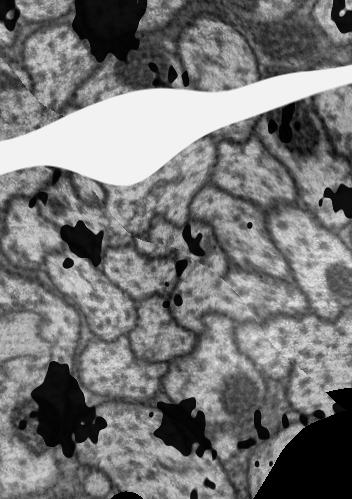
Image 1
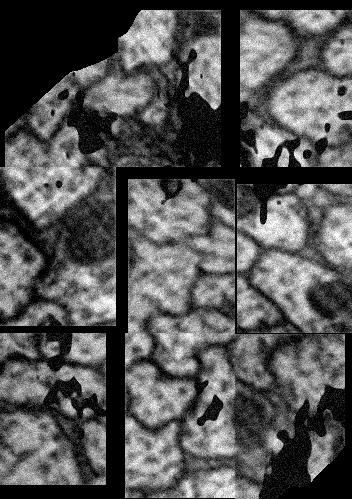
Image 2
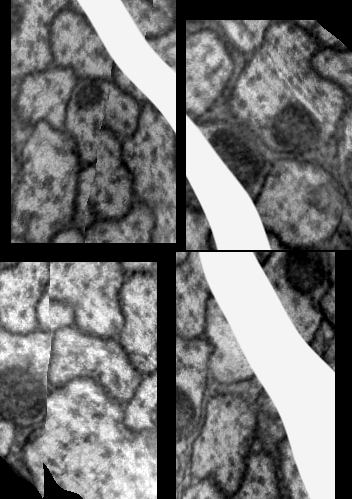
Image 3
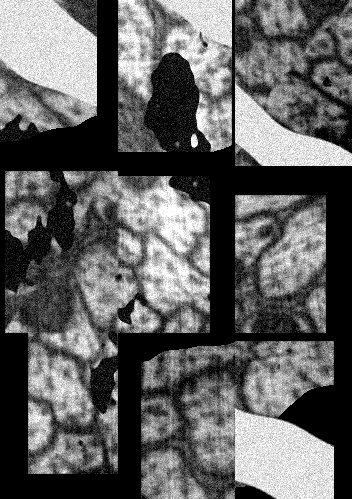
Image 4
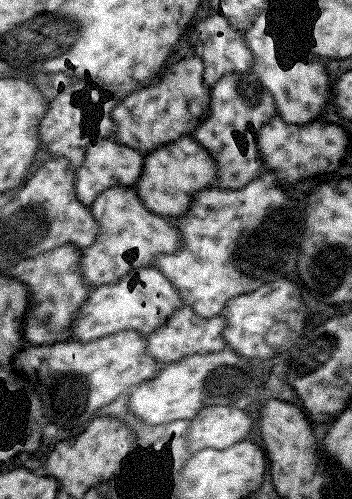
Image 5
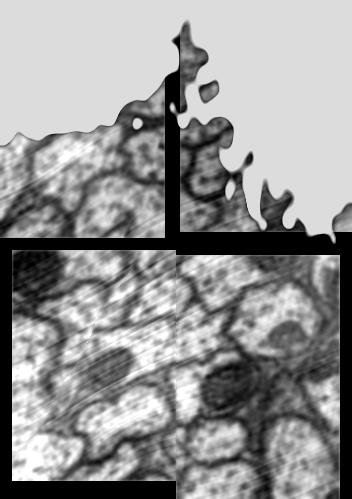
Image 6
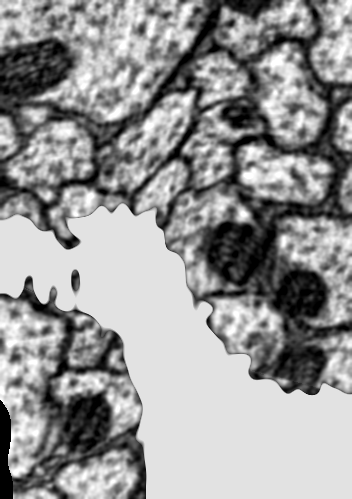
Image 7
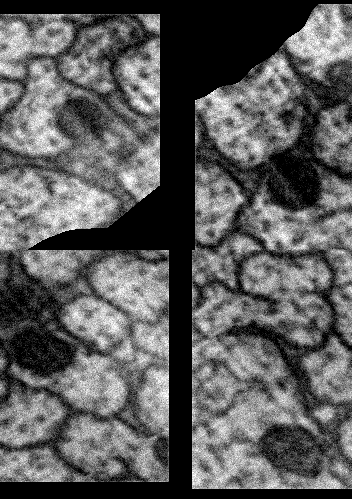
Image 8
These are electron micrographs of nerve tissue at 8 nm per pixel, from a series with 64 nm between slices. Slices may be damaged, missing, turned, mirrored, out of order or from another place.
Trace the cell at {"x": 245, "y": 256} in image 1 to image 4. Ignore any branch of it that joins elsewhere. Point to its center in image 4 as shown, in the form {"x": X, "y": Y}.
{"x": 63, "y": 382}

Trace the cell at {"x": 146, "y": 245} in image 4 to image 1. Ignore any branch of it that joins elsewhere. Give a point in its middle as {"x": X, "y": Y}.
{"x": 201, "y": 282}

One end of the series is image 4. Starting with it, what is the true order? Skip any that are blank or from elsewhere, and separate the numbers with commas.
4, 7, 3, 5, 6, 2, 8, 1

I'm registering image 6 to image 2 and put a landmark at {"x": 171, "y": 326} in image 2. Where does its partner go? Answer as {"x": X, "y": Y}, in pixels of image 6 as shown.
{"x": 201, "y": 221}

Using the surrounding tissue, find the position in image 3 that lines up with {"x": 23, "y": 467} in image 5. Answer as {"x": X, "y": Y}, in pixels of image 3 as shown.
{"x": 185, "y": 487}

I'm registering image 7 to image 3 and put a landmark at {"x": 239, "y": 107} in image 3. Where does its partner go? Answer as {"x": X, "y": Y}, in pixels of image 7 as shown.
{"x": 291, "y": 233}

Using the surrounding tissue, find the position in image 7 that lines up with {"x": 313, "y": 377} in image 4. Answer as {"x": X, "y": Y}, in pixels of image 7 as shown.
{"x": 4, "y": 365}

